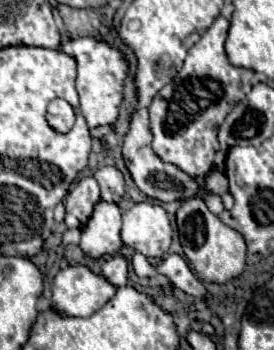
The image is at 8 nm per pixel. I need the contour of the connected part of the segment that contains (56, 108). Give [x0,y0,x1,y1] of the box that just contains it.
[46,100,74,132]

